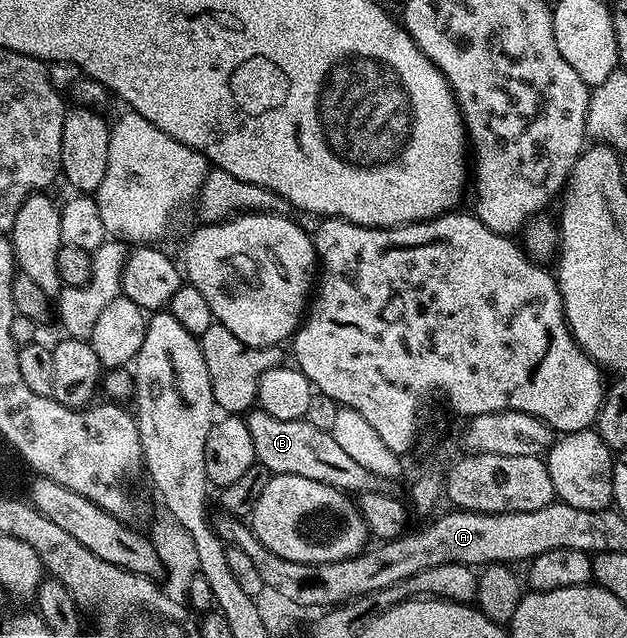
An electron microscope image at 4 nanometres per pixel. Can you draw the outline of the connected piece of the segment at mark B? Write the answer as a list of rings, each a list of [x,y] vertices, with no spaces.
[[[254,409],[245,416],[245,421],[248,433],[252,435],[255,460],[275,475],[308,477],[308,481],[320,481],[347,493],[387,490],[387,480],[376,477],[376,473],[352,461],[336,437],[332,437],[329,431],[316,429],[316,425],[309,423],[306,418],[280,421],[280,417],[272,417],[267,411]]]

